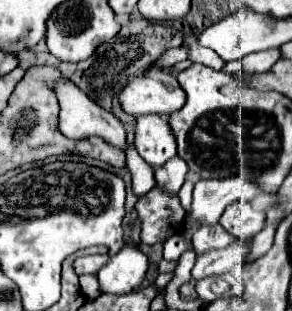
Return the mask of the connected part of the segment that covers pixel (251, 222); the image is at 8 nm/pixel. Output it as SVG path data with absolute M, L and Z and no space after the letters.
M236 201L222 213L220 225L234 237L248 241L258 231L262 231L264 219L264 211L256 211L248 201Z

